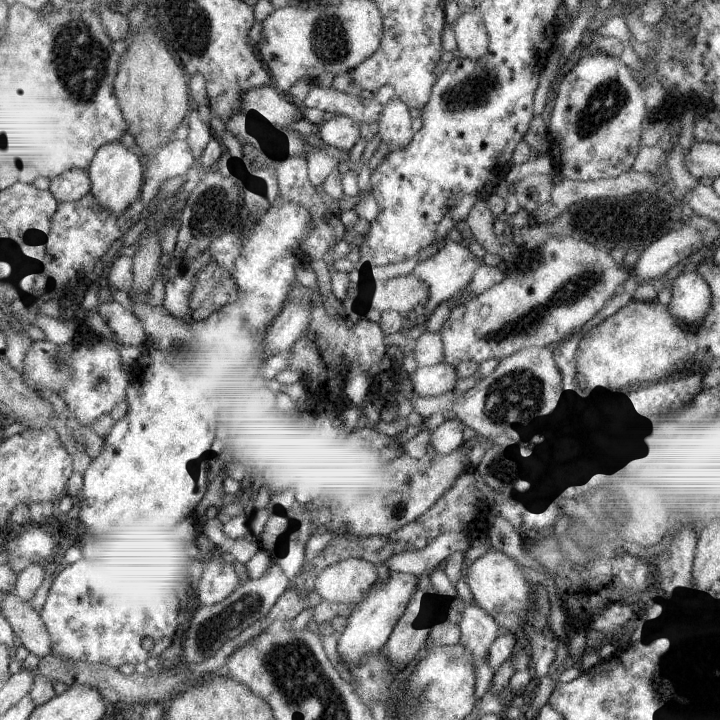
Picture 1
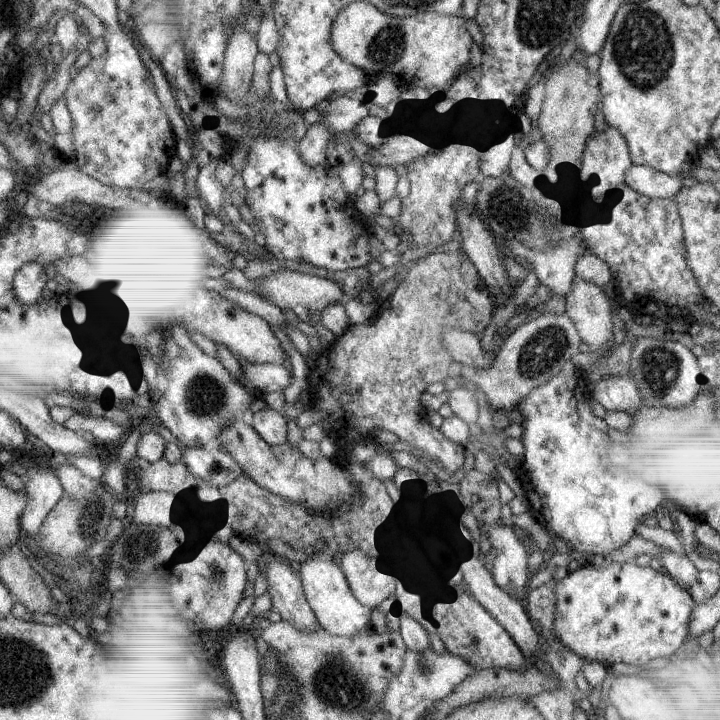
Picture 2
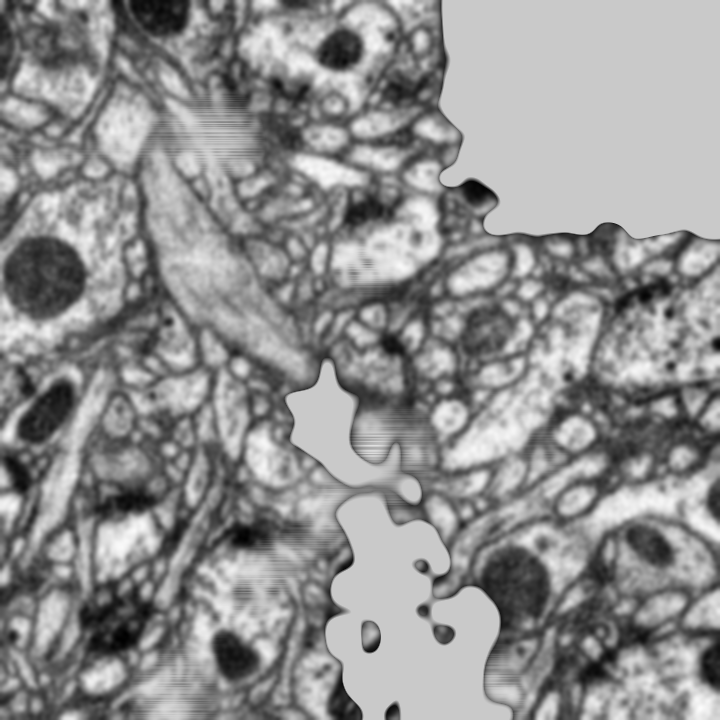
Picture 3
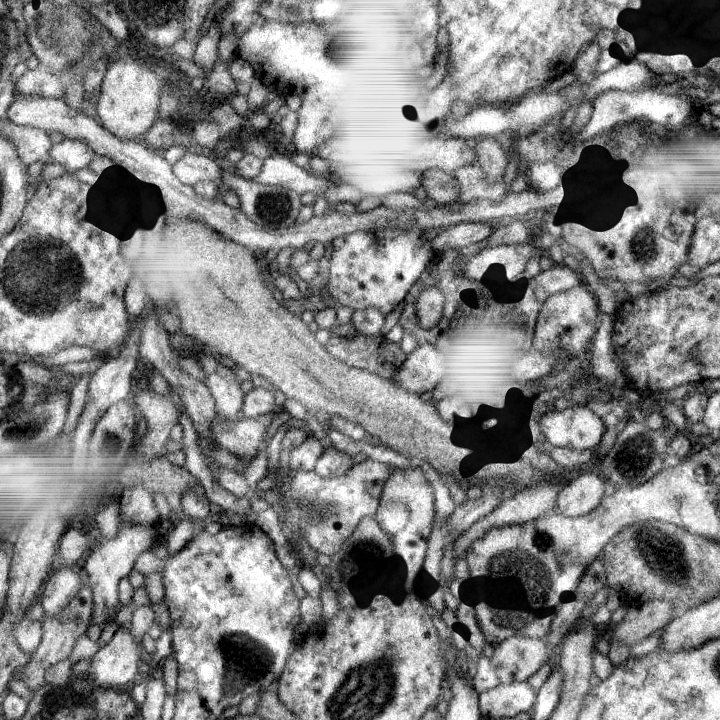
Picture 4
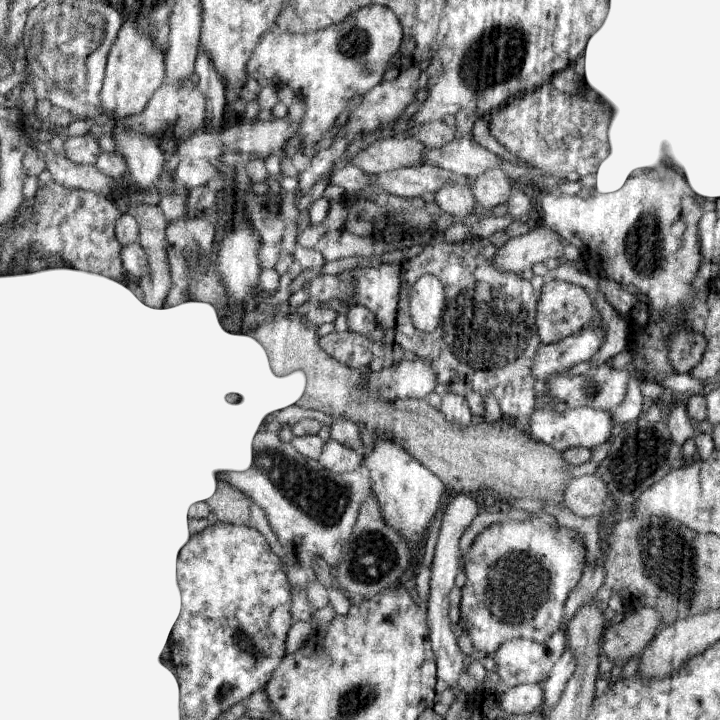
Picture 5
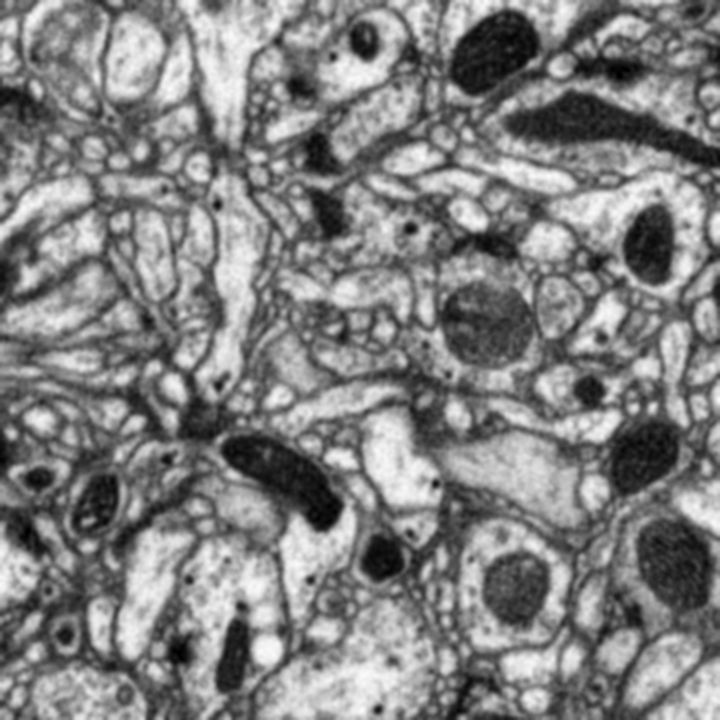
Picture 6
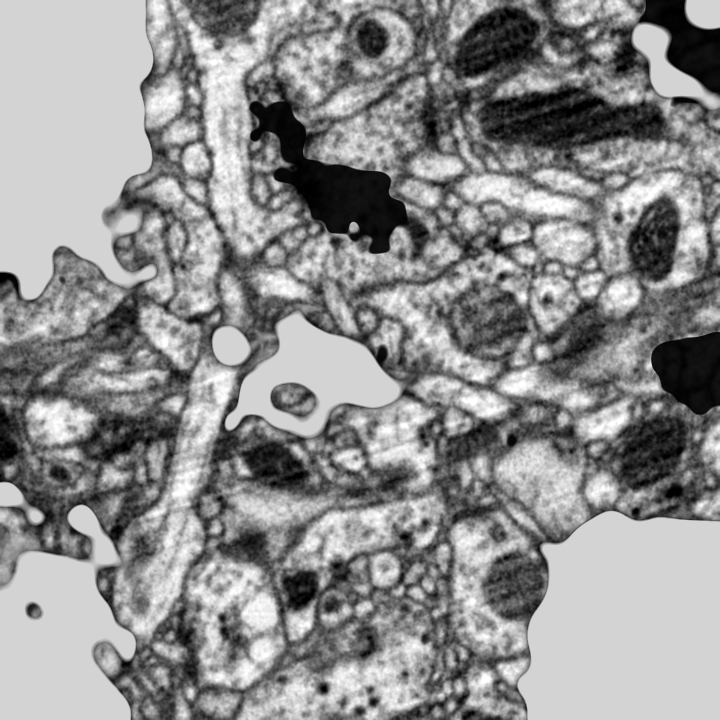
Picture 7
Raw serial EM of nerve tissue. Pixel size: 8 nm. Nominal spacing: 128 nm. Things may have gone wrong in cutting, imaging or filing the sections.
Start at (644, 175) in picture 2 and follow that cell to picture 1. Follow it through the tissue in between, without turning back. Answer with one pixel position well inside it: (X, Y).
(73, 185)

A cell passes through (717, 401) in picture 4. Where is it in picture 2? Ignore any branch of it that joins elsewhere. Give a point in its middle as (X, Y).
(1, 426)

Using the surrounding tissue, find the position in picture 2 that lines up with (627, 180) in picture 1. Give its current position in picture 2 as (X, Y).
(92, 180)

